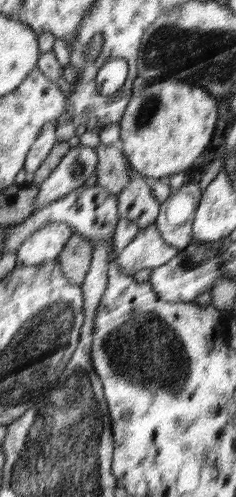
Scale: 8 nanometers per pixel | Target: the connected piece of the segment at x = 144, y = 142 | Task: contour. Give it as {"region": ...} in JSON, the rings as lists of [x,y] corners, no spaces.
{"region":[[[163,79],[161,82],[147,85],[141,89],[138,96],[132,96],[118,125],[120,126],[120,147],[134,172],[143,178],[161,180],[191,168],[211,140],[215,122],[219,118],[218,104],[219,99],[209,94],[209,91],[202,86],[177,79]]]}

